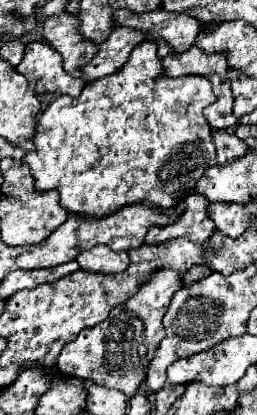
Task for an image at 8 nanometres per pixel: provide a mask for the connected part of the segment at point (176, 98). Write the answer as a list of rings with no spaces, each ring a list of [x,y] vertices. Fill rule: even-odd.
[[[144,42],[134,48],[120,72],[86,84],[78,98],[58,96],[52,100],[36,122],[36,150],[26,152],[24,156],[24,162],[30,166],[30,174],[36,180],[36,190],[56,190],[62,208],[90,218],[104,218],[128,204],[144,200],[160,208],[174,208],[180,204],[194,190],[204,170],[216,160],[212,130],[202,114],[216,98],[212,84],[202,76],[166,78],[160,76],[160,68],[162,62],[156,54],[156,44]]]

